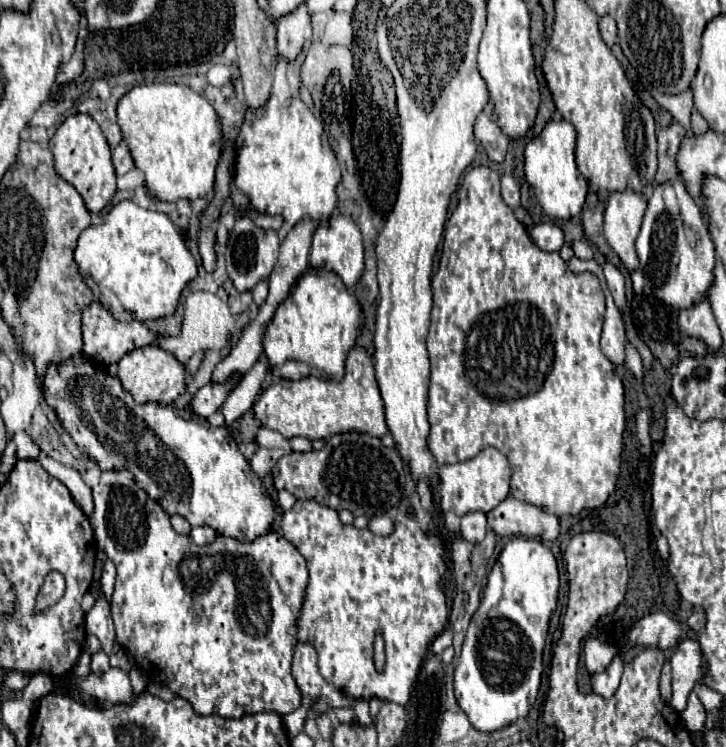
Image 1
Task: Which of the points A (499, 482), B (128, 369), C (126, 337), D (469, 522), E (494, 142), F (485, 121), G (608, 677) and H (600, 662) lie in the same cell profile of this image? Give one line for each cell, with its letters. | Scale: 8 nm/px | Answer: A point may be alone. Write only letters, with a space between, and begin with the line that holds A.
A
B
C
D
E F
G
H

